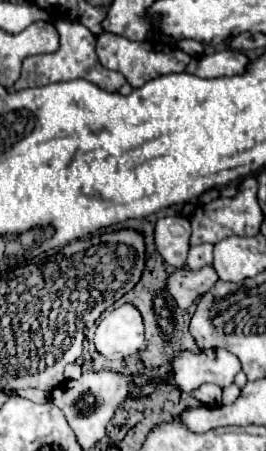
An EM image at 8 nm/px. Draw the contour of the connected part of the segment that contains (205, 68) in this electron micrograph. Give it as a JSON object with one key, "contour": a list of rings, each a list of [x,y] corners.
{"contour":[[[221,50],[211,56],[193,56],[187,66],[189,74],[201,78],[219,78],[219,76],[237,76],[247,70],[249,58],[237,50]]]}

